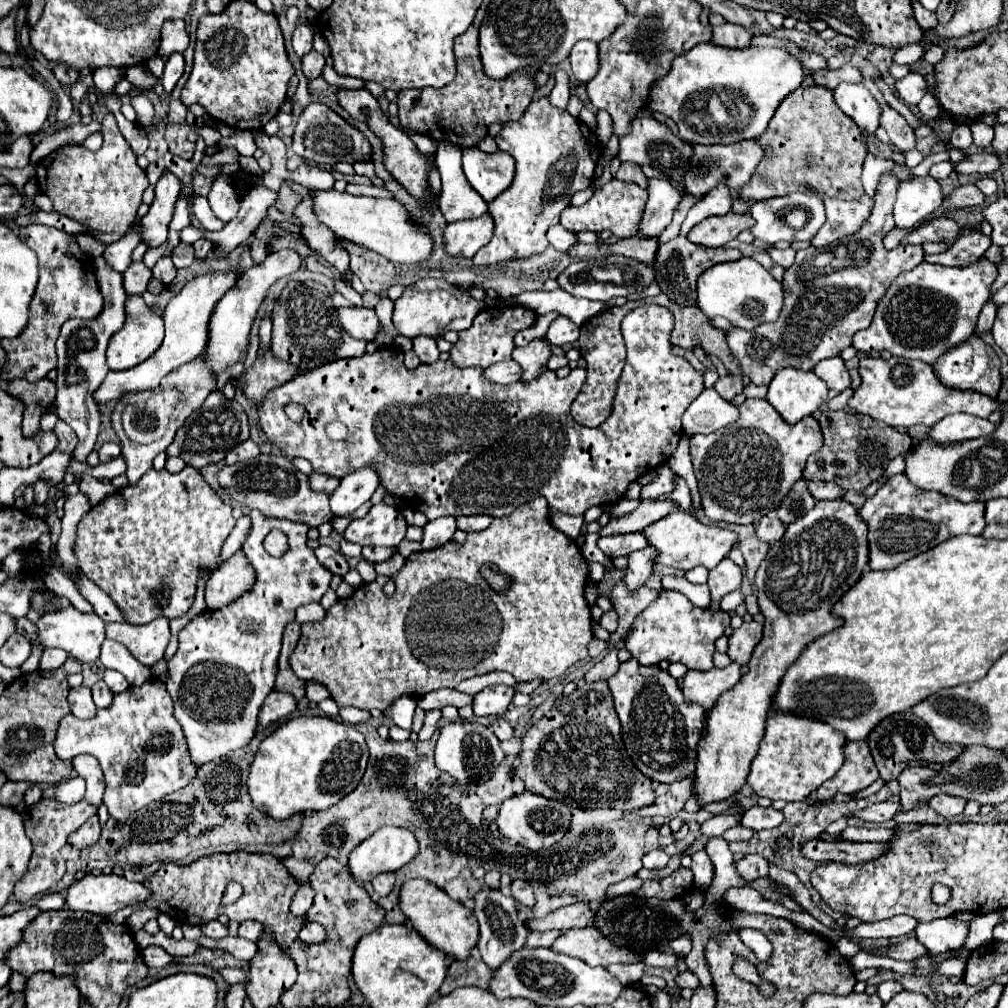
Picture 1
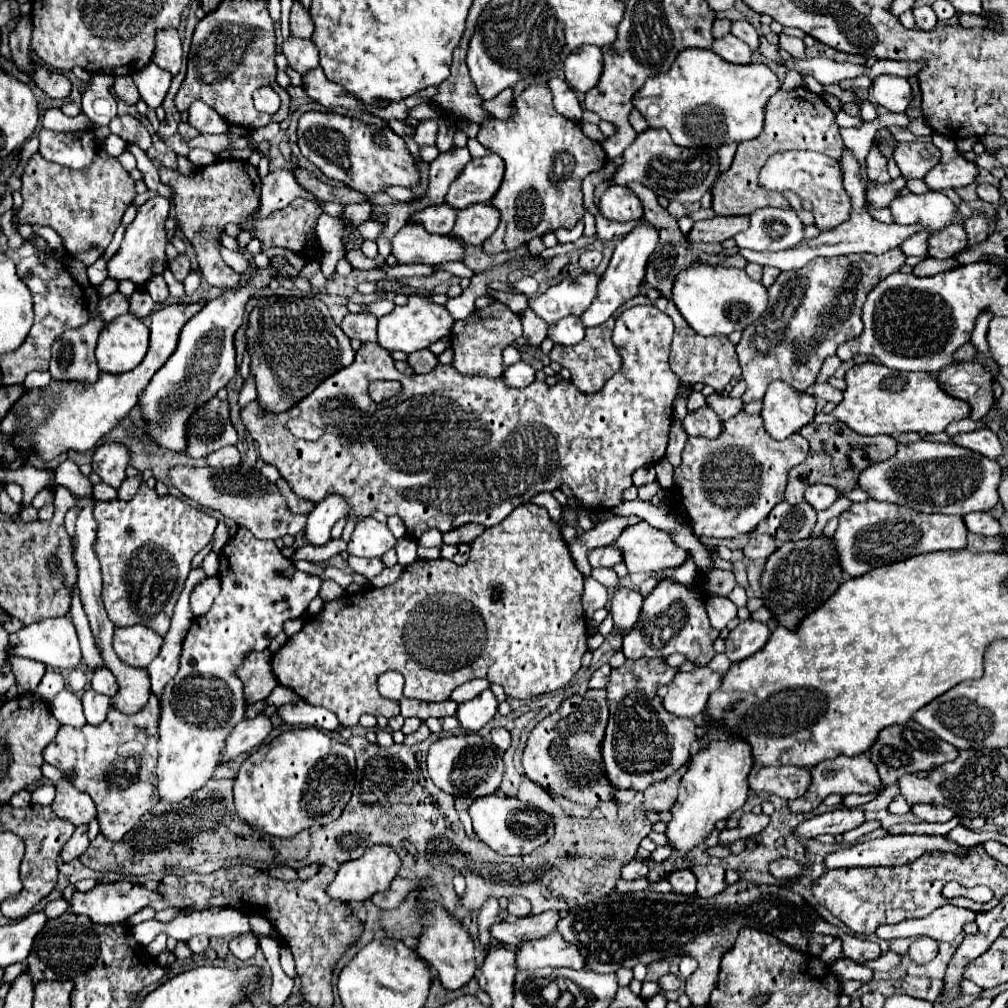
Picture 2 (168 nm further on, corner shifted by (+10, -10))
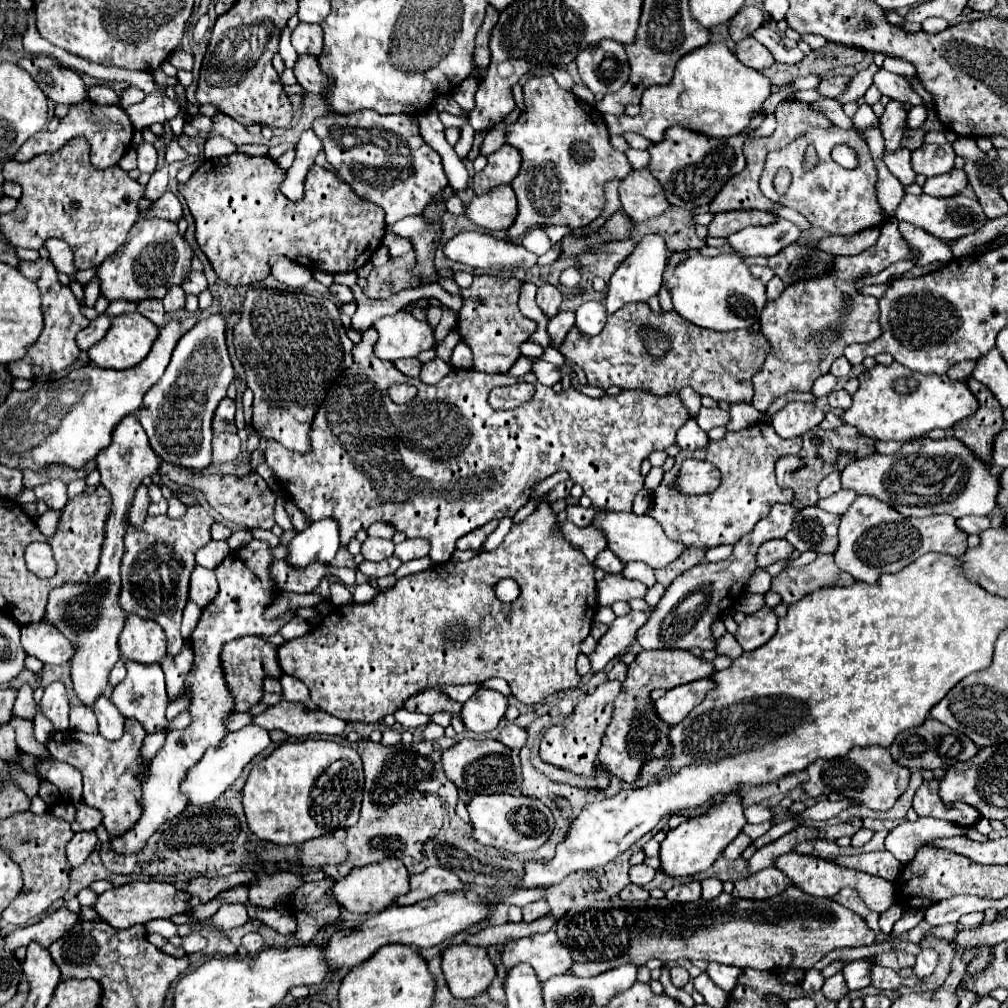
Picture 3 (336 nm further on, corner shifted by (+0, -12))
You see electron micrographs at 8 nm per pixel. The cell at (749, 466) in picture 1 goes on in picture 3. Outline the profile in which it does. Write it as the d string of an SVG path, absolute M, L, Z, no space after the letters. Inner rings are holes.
M756 423L742 431L728 431L724 439L710 441L702 451L680 451L676 463L664 473L658 489L654 491L648 515L652 515L672 541L684 547L718 547L724 543L736 543L750 533L754 525L764 519L774 503L790 503L794 499L790 489L782 489L774 477L774 465L782 455L792 455L802 449L802 439L780 439L770 423ZM696 457L710 461L722 473L720 487L710 495L682 495L672 491L674 477L680 471L684 459Z

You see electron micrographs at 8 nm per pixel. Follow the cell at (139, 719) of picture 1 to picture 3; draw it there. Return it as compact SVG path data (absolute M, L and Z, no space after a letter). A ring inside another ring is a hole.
M126 719L124 735L118 741L108 741L100 733L86 735L76 729L66 729L52 733L46 743L54 759L70 763L84 775L84 803L102 813L102 825L108 835L124 833L140 817L140 781L146 773L146 765L138 759L138 755L144 737L144 727L140 727L136 719Z

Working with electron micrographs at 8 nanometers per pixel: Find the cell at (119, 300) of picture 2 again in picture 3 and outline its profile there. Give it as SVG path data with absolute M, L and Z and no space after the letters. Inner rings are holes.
M102 313L102 315L98 315L86 329L82 329L82 331L76 335L76 345L80 347L80 351L88 351L94 343L98 343L98 341L106 335L110 323L112 323L112 317L108 317L108 315Z

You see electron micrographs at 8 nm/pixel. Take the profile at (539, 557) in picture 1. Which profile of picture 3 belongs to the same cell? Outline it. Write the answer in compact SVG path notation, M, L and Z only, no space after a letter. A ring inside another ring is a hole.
M540 503L536 507L536 511L532 515L528 515L524 521L514 523L512 529L508 531L508 535L504 537L504 541L500 543L498 549L490 551L490 553L480 553L474 559L466 561L466 563L456 563L456 561L448 561L448 563L438 563L432 565L430 569L416 573L416 575L408 575L402 577L400 581L396 581L396 585L392 589L380 591L372 601L368 603L350 603L344 607L334 607L324 619L322 623L312 629L308 635L300 637L300 639L292 639L286 641L278 647L278 663L282 667L284 673L300 679L308 689L310 689L310 699L324 711L346 719L346 721L354 721L354 723L376 723L378 719L386 717L388 713L394 713L396 709L404 707L404 701L410 699L412 695L426 691L426 689L438 689L440 685L466 685L466 683L480 683L492 677L502 677L508 681L512 695L526 703L526 705L534 705L540 703L542 699L546 699L552 693L564 691L564 689L572 689L580 683L580 675L576 673L576 657L580 653L580 643L588 637L590 627L592 627L592 619L598 611L598 597L596 597L596 581L594 581L594 565L584 557L584 553L580 553L578 549L574 549L570 543L566 543L562 539L560 533L552 533L552 529L556 529L556 513L552 511L552 507L548 503ZM500 579L512 579L520 585L520 597L512 603L502 603L496 597L496 583Z

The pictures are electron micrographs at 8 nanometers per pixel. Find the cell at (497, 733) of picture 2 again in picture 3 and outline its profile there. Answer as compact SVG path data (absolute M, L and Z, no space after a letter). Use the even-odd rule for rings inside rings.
M510 723L500 731L500 741L510 749L520 749L526 743L526 729L520 729L518 725Z

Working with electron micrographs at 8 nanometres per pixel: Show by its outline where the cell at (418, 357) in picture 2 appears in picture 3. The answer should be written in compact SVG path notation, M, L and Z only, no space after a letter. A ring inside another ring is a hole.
M432 359L432 361L428 361L428 363L424 363L422 365L422 373L420 373L420 381L424 381L426 385L436 385L442 377L446 377L448 375L448 371L450 371L452 367L448 367L442 359Z

